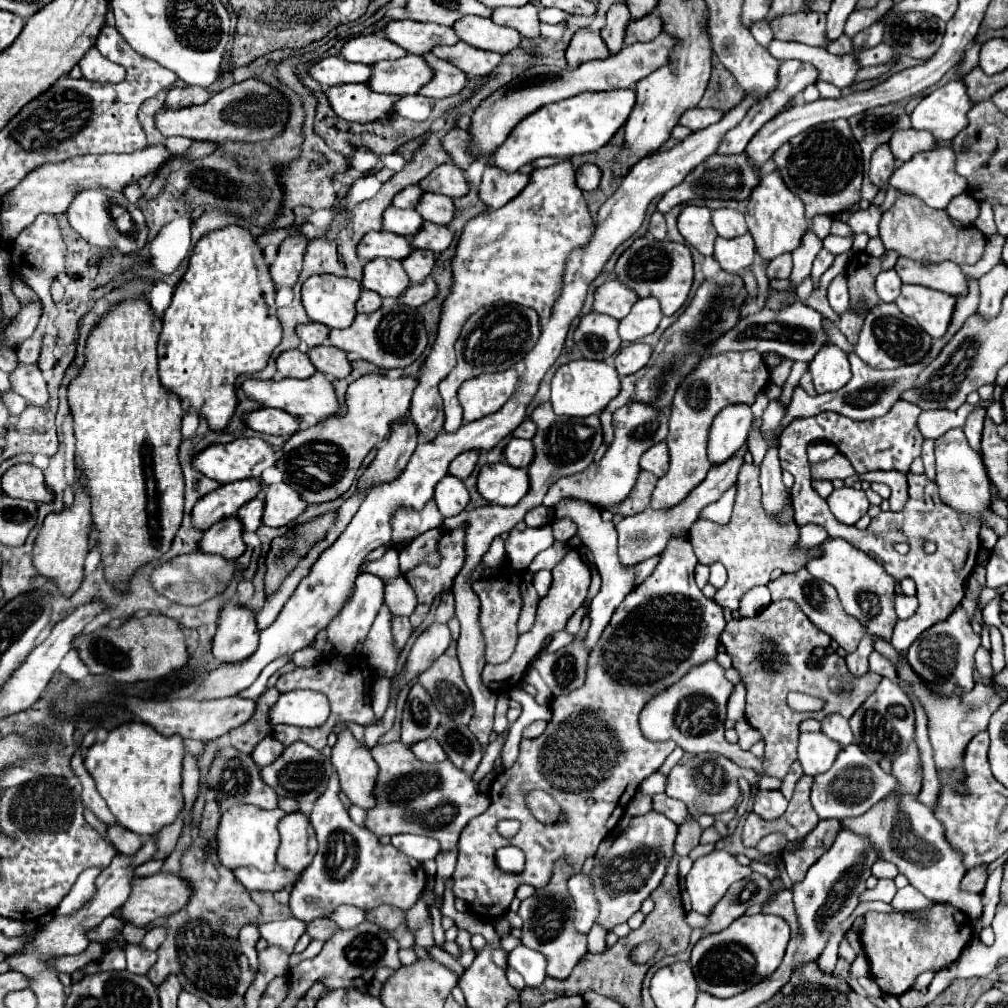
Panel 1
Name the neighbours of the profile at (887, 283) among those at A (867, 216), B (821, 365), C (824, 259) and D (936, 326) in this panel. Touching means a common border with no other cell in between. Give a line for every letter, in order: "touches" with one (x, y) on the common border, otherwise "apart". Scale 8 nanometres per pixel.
A: apart
B: apart
C: apart
D: touches (899, 294)

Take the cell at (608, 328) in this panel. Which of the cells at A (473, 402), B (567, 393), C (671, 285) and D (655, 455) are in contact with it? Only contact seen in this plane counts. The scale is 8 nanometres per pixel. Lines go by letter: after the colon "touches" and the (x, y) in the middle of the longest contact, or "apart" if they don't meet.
A: apart
B: touches (595, 359)
C: apart
D: apart

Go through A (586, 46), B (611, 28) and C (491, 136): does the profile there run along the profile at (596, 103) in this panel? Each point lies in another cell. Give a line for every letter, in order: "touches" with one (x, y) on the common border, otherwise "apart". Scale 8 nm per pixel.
A: apart
B: apart
C: touches (557, 102)

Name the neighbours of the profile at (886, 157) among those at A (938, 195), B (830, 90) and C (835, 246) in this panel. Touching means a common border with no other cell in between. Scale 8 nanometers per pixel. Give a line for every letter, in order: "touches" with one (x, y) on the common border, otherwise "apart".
A: touches (891, 174)
B: apart
C: apart

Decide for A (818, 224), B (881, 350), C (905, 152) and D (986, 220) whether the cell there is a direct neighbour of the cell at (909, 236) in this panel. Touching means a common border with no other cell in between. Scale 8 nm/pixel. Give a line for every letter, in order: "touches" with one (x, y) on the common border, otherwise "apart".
A: apart
B: apart
C: apart
D: touches (980, 230)

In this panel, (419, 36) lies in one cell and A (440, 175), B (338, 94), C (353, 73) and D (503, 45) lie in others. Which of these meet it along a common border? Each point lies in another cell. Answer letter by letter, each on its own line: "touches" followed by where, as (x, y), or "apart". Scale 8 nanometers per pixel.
A: apart
B: apart
C: apart
D: touches (456, 32)

